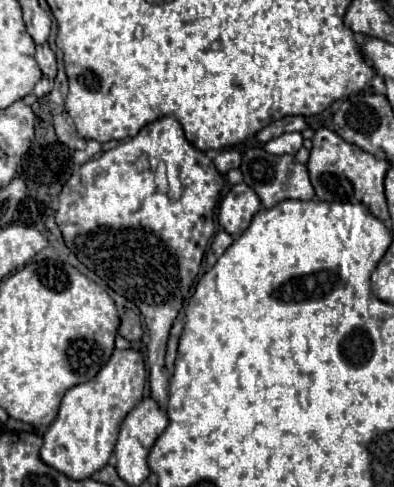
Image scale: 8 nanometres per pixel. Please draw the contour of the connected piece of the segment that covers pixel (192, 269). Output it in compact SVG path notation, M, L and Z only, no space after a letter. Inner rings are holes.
M163 116L141 132L119 146L103 152L99 158L89 160L75 172L63 186L59 194L59 210L57 210L57 226L63 234L67 248L93 270L111 290L131 300L143 314L147 330L149 330L149 344L147 344L147 362L149 362L149 384L151 396L161 404L167 406L167 378L169 372L165 368L165 350L169 330L173 320L177 318L183 302L191 290L193 280L199 274L199 266L203 262L205 250L209 240L215 232L215 206L219 202L219 194L223 188L223 174L217 172L213 162L183 134L181 124L173 116ZM163 160L167 164L167 180L169 192L163 194L155 188L155 166Z

